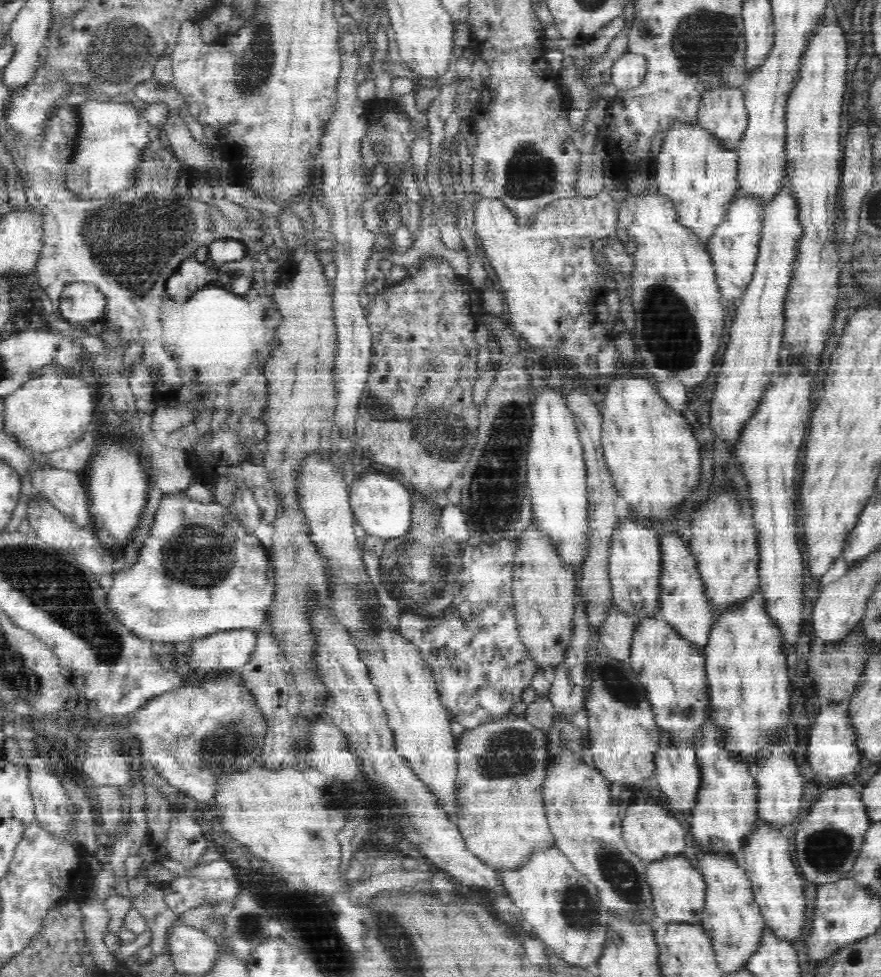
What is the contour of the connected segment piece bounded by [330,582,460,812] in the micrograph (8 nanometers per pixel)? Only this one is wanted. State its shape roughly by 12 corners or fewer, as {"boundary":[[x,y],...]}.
{"boundary":[[356,594],[331,610],[376,685],[394,749],[442,810],[459,760],[428,664],[400,632],[360,630]]}

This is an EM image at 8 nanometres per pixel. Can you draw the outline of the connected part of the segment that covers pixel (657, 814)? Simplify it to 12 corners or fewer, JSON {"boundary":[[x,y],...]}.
{"boundary":[[652,802],[621,822],[627,848],[646,863],[678,856],[684,826]]}

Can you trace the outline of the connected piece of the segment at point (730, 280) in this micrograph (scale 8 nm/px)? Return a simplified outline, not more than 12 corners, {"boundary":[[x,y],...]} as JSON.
{"boundary":[[738,196],[708,251],[736,306],[752,280],[760,203]]}

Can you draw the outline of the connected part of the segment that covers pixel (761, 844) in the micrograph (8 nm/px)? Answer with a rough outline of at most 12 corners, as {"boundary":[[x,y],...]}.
{"boundary":[[764,827],[742,864],[767,934],[808,928],[804,880],[786,836]]}

